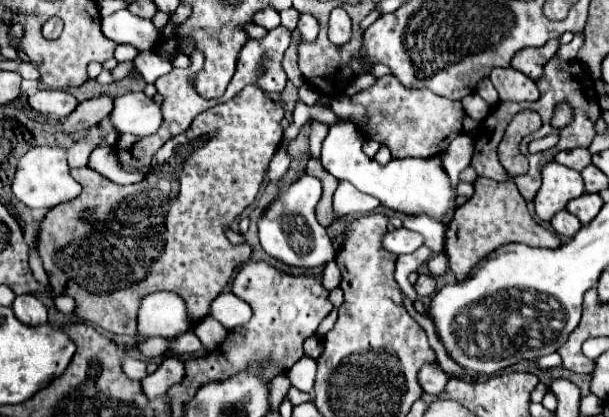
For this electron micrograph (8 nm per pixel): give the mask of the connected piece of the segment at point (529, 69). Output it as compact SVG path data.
M550 39L546 45L538 47L538 49L536 47L534 49L532 47L522 49L522 51L518 51L514 55L512 67L522 71L524 75L528 75L530 79L538 81L542 77L542 73L544 73L544 65L548 63L548 59L552 59L556 55L558 47L560 47L560 41L558 39Z

